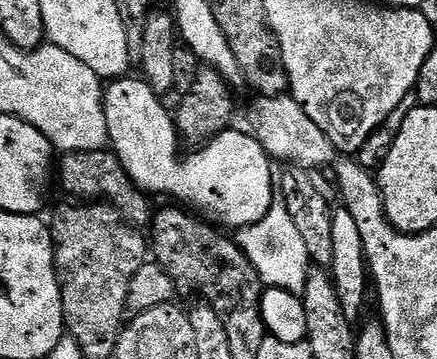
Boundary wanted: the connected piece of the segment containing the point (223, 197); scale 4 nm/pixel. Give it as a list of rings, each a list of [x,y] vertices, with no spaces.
[[[117,78],[107,85],[104,94],[104,113],[109,143],[113,151],[127,170],[128,176],[140,191],[155,196],[164,194],[176,198],[179,203],[193,207],[199,215],[209,223],[220,228],[236,228],[243,230],[256,225],[269,213],[273,198],[276,195],[274,180],[272,184],[271,157],[256,137],[247,131],[240,132],[235,128],[227,128],[220,132],[208,144],[197,149],[194,154],[180,156],[180,135],[171,111],[164,109],[161,97],[143,78],[128,80]]]

